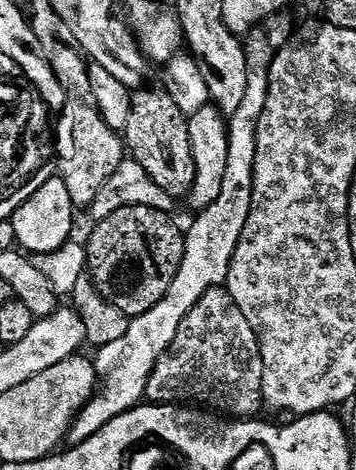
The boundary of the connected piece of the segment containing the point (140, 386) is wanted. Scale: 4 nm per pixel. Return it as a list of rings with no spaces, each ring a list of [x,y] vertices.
[[[279,16],[266,28],[256,28],[251,31],[245,42],[247,51],[247,71],[249,84],[245,88],[245,100],[241,100],[241,108],[229,116],[227,124],[227,139],[229,140],[229,164],[225,164],[225,176],[221,183],[221,192],[217,200],[209,204],[209,208],[198,211],[194,215],[195,223],[186,227],[185,256],[181,260],[181,268],[169,284],[169,292],[149,312],[130,319],[128,331],[121,340],[94,351],[95,376],[98,390],[95,397],[89,399],[83,406],[83,411],[71,424],[69,438],[78,444],[89,440],[109,420],[134,410],[144,401],[149,384],[149,376],[161,360],[163,353],[173,344],[177,336],[177,328],[181,328],[181,320],[189,316],[193,304],[205,296],[214,286],[223,286],[229,276],[229,268],[233,260],[233,252],[241,240],[241,232],[245,232],[245,224],[249,220],[249,212],[253,208],[253,164],[257,156],[257,124],[261,112],[265,110],[269,80],[267,73],[275,59],[275,51],[286,44],[293,33],[293,25],[287,16]]]

